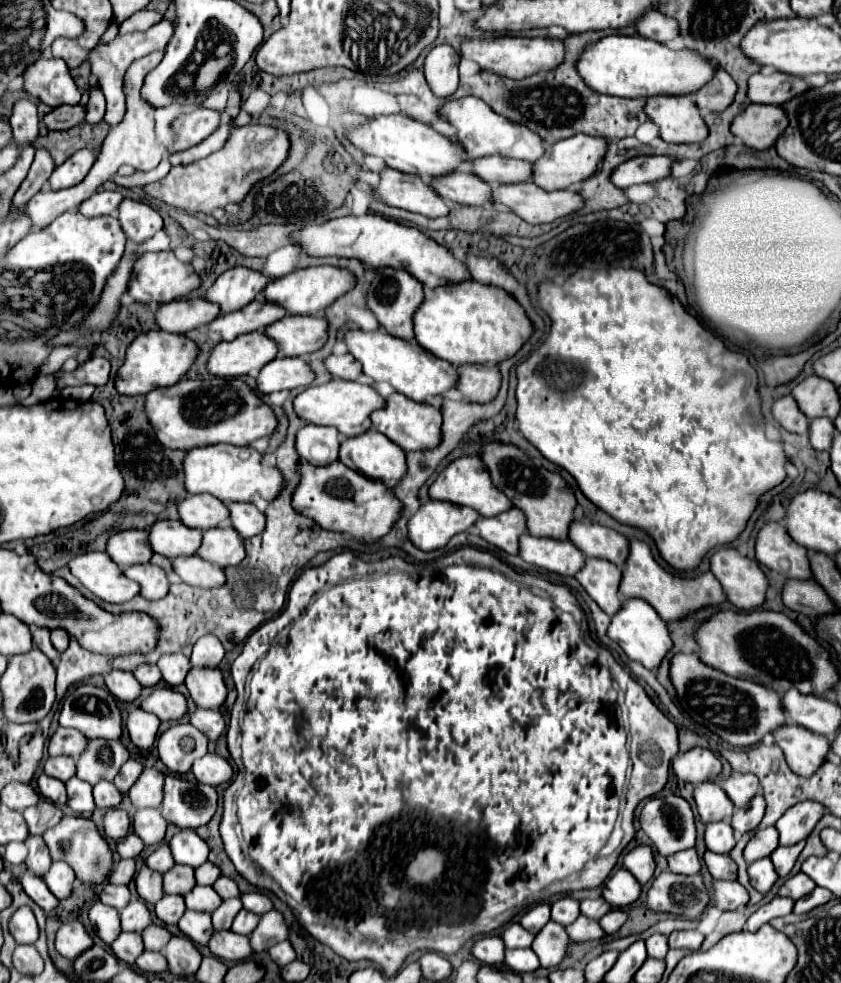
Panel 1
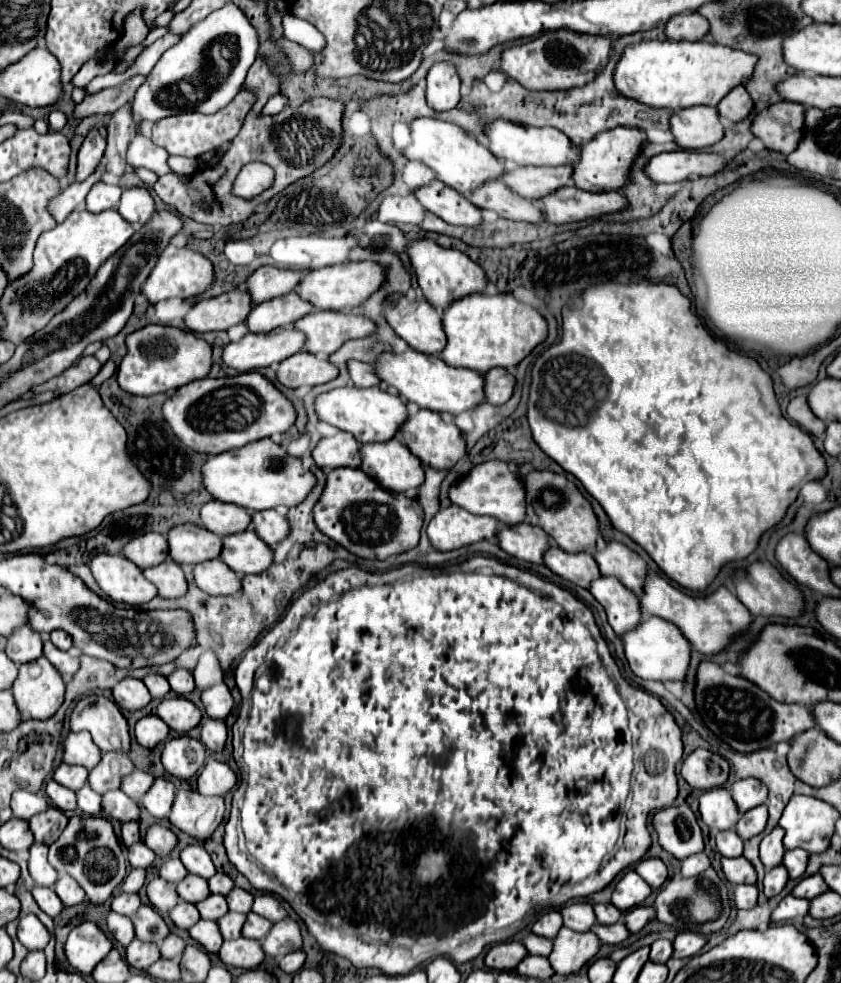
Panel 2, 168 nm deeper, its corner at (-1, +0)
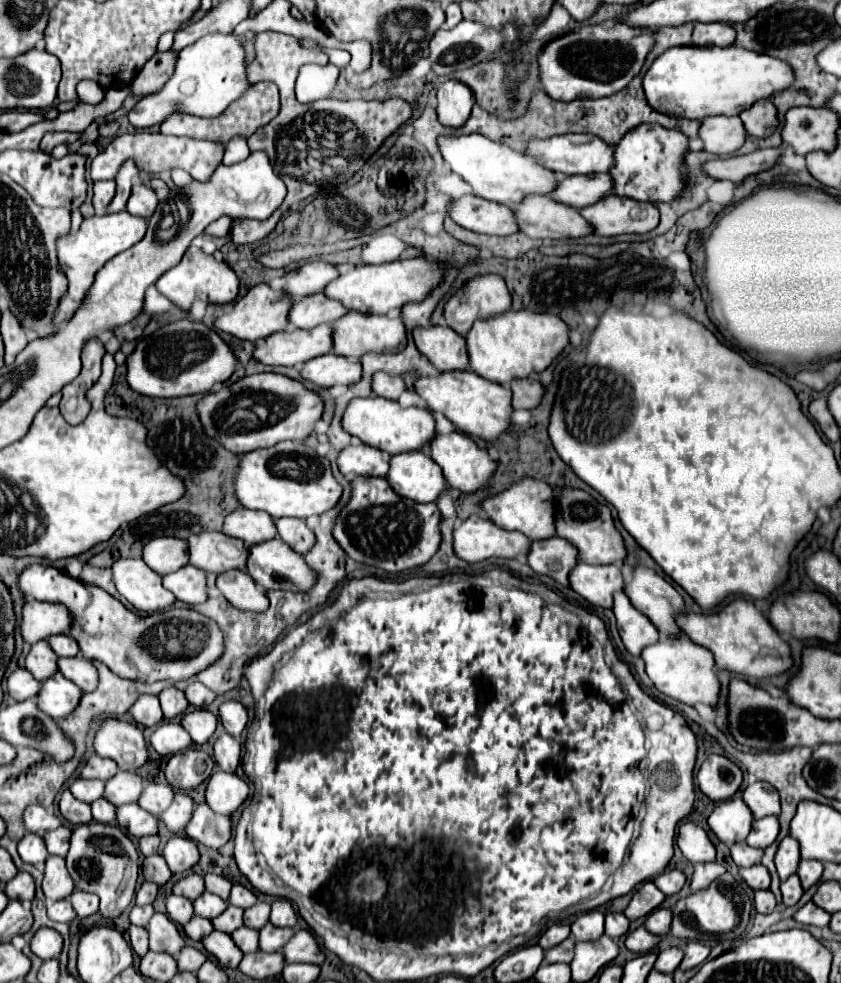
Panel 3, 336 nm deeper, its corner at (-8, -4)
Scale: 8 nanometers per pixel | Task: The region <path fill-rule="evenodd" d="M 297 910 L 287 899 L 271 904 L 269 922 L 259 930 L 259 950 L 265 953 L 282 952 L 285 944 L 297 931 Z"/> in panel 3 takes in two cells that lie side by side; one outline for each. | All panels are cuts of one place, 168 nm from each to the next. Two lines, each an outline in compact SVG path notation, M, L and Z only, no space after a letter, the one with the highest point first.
M277 899L271 904L269 922L275 927L297 928L296 906L287 899Z
M270 922L264 924L259 930L259 950L265 953L282 952L282 948L296 931L297 928L275 927Z

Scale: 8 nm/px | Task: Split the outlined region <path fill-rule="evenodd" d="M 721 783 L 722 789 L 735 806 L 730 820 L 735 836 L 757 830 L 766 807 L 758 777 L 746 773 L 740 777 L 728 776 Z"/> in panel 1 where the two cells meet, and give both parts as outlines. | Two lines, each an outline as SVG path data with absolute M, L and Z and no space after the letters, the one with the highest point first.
M740 775L740 777L727 777L722 779L722 789L735 808L741 808L748 805L748 802L755 795L762 793L761 783L756 775Z
M762 793L755 795L747 806L733 809L731 826L736 837L757 830L765 815L766 802Z

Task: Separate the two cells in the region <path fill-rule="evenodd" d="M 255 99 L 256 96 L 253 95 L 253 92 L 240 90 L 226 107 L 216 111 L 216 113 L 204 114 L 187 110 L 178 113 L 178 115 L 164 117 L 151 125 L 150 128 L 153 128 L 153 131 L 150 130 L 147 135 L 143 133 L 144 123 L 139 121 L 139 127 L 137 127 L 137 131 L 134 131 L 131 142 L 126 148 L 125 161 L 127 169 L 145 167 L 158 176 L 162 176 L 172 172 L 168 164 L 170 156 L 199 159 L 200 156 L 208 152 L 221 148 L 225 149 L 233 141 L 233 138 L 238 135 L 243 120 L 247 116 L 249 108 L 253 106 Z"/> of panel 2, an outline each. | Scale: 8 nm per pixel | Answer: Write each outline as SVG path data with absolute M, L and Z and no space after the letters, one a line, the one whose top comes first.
M240 90L226 107L216 113L204 114L187 110L178 113L178 115L164 117L151 125L150 128L153 128L153 131L150 130L152 141L158 147L165 149L170 156L182 156L182 158L199 159L200 156L208 152L225 149L238 135L243 120L247 116L249 108L253 106L255 99L256 96L253 95L253 92Z
M139 121L138 126L126 148L125 161L127 169L145 167L158 176L172 172L168 164L169 153L153 143L151 133L147 132L147 135L143 133L144 123Z

